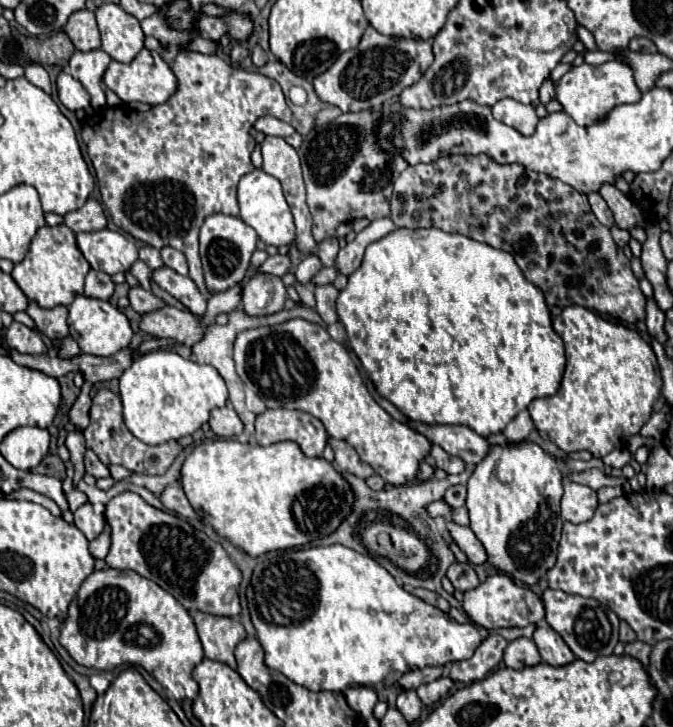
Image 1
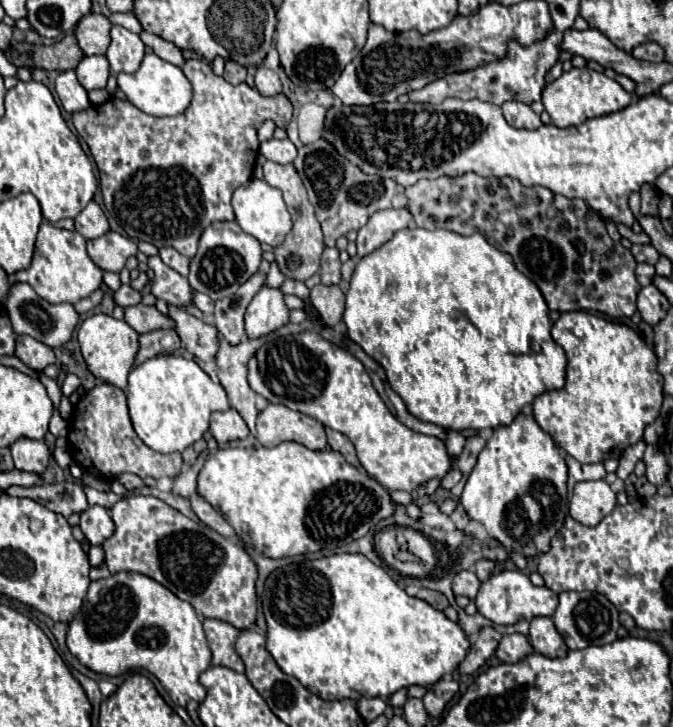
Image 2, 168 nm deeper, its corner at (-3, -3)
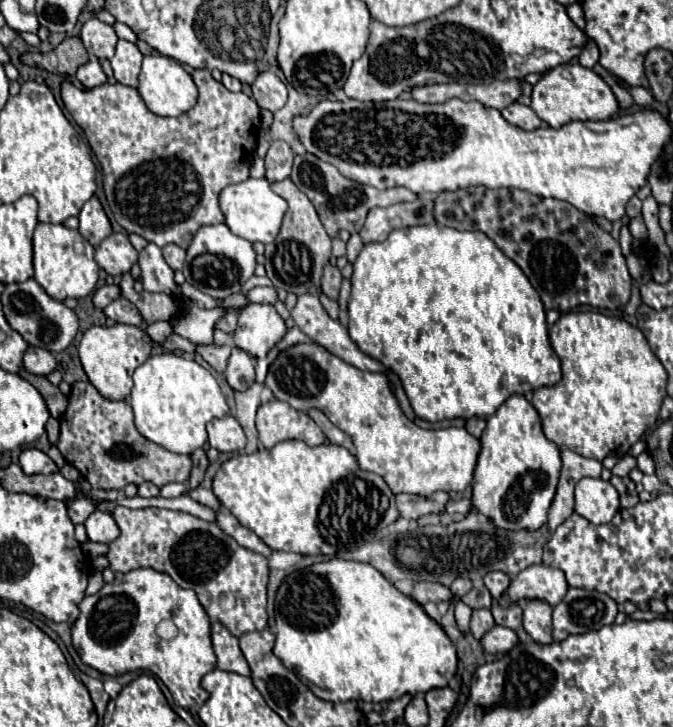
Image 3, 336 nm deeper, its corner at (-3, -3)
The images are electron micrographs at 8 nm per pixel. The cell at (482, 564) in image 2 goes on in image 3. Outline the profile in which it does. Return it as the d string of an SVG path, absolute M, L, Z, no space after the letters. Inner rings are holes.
M489 572L485 576L485 586L489 588L493 600L499 600L505 594L505 590L509 588L509 584L511 584L511 576L507 576L503 572Z

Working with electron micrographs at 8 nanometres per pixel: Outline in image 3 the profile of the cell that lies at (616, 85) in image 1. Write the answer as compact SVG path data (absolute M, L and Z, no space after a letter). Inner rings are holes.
M561 64L543 74L533 86L531 110L551 128L561 128L573 120L609 120L619 112L619 104L605 80L593 70L583 68L581 64Z

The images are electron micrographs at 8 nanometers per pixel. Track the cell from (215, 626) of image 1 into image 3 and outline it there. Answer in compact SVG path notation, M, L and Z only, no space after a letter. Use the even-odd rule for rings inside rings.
M213 624L211 638L213 638L213 648L215 648L219 670L237 672L241 676L251 676L249 664L239 648L239 640L227 628L223 628L223 624Z

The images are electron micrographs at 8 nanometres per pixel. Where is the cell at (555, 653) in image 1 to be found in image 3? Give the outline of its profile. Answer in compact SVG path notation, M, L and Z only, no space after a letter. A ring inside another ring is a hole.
M527 600L523 606L523 626L537 644L551 644L551 612L545 600Z

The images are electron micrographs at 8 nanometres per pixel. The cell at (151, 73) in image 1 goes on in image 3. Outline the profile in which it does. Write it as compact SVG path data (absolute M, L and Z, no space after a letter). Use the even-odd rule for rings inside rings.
M149 54L143 58L143 68L139 74L139 94L147 108L159 116L181 116L197 104L197 86L189 72L173 58L161 54Z

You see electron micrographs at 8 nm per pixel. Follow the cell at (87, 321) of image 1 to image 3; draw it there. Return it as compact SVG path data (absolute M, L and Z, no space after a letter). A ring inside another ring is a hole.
M115 324L115 326L91 326L81 342L79 342L79 358L89 382L97 388L97 392L107 400L127 400L133 388L133 372L141 366L151 354L151 338L143 328Z

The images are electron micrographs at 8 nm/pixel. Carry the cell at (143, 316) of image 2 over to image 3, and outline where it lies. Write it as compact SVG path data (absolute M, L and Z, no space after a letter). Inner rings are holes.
M117 298L113 300L109 306L103 308L105 316L119 322L119 324L131 324L131 326L141 326L143 324L143 318L139 316L139 310L129 302L129 300L123 300L123 298Z

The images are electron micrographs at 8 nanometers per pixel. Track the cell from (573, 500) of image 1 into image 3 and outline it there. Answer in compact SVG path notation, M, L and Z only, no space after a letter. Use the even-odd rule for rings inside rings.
M583 478L575 488L575 512L593 524L607 524L619 510L619 494L601 478Z

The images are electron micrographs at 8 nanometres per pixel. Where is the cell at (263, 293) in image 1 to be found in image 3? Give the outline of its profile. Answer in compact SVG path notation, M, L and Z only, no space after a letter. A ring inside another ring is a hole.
M249 304L239 314L233 344L253 358L265 358L267 352L285 336L285 332L285 322L273 306Z

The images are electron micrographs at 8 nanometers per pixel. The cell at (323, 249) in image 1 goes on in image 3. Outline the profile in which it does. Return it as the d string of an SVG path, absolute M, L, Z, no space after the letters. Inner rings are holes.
M327 264L327 268L323 270L321 288L323 288L323 294L329 296L331 300L339 298L339 288L341 288L341 272L339 272L339 268L333 268L333 266Z

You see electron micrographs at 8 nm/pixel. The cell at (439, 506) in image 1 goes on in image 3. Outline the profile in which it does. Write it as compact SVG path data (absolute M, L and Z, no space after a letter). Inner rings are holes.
M285 440L275 444L271 450L261 448L255 454L241 454L223 462L213 480L213 492L221 504L237 516L245 528L253 530L269 548L309 556L325 554L333 558L339 550L369 542L379 530L399 518L395 494L385 480L373 472L361 470L357 458L347 448L335 444L311 448L301 440Z

